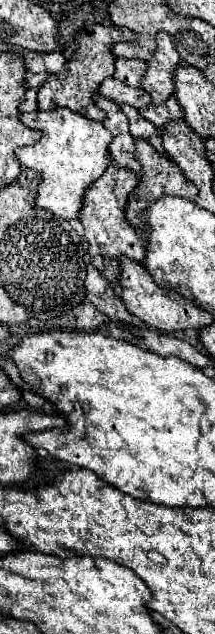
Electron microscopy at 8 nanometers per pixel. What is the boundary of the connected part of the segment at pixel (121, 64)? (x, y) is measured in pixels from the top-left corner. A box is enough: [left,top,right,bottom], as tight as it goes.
[115,58,147,88]

